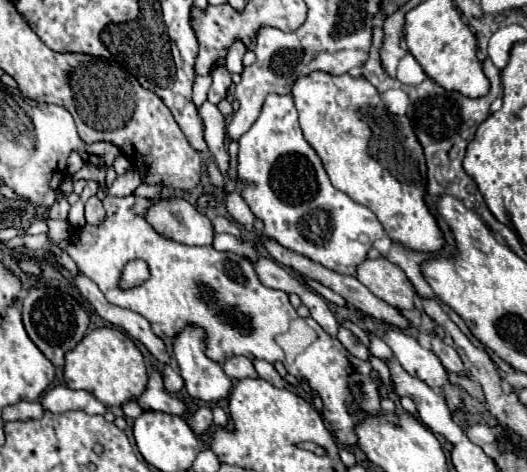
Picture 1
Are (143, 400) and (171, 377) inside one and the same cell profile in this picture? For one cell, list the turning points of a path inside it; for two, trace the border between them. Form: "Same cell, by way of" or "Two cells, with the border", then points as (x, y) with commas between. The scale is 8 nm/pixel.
Two cells, with the border (162, 372), (162, 379), (164, 382), (164, 387), (167, 389), (167, 392), (170, 392), (174, 395), (179, 395)

